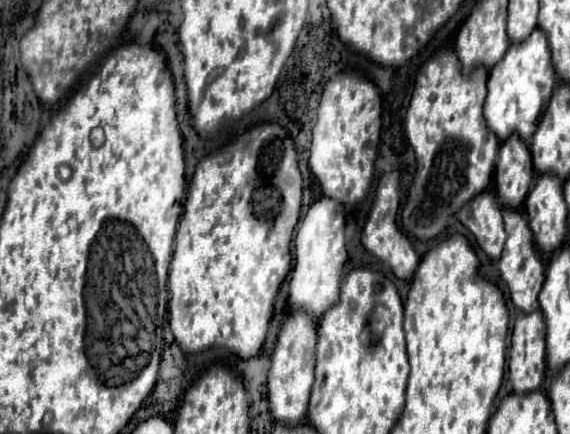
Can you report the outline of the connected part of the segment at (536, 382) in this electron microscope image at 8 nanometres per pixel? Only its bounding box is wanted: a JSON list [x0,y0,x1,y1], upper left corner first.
[509,310,547,394]

